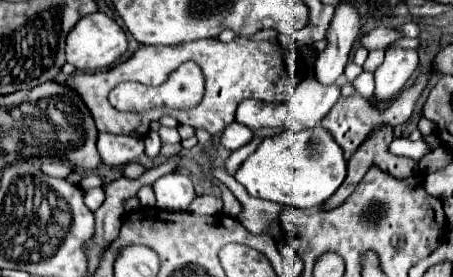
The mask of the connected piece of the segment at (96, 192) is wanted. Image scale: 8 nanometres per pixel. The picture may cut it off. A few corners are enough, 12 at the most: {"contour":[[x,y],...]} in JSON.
{"contour":[[103,188],[85,192],[85,204],[95,212],[105,200]]}

